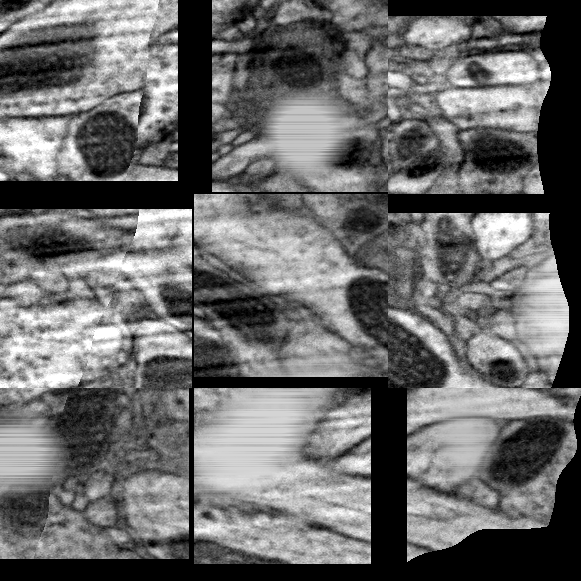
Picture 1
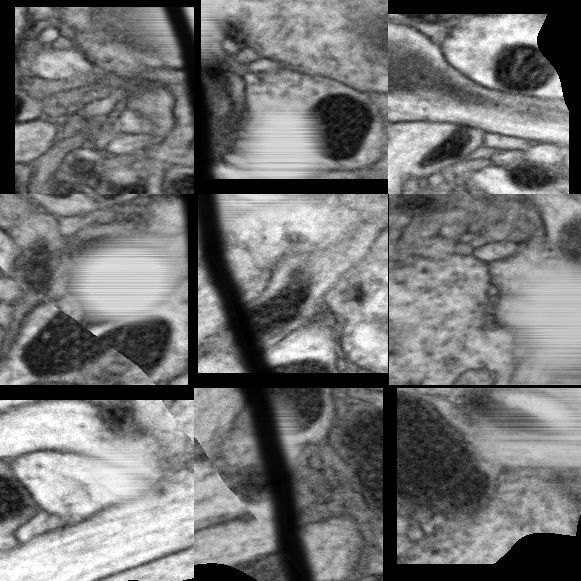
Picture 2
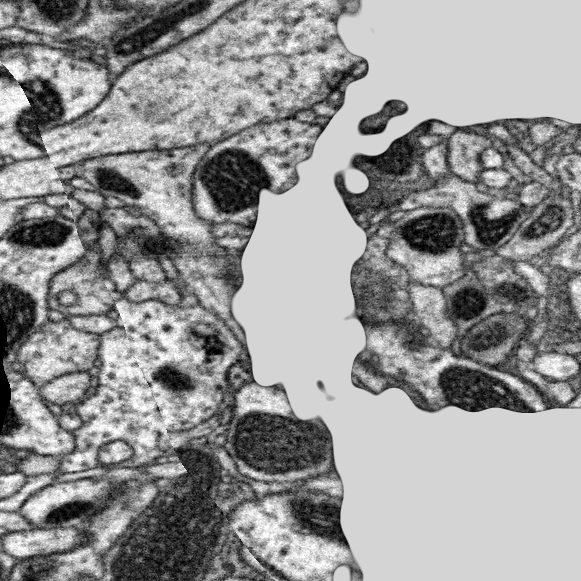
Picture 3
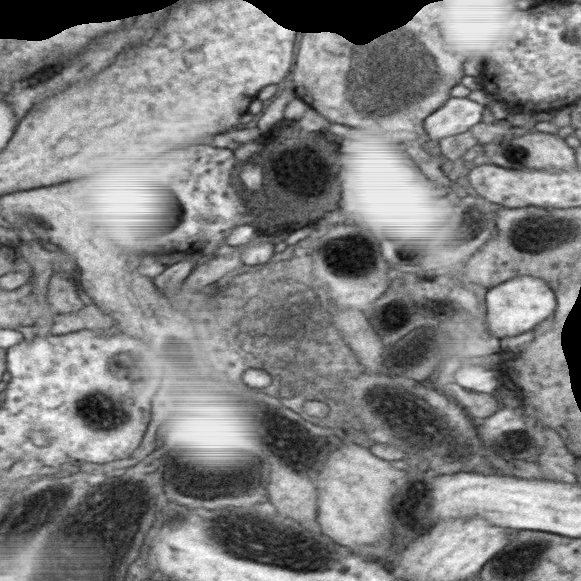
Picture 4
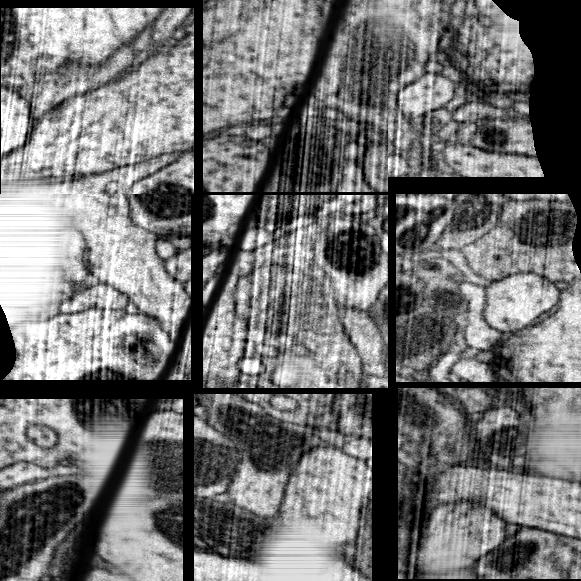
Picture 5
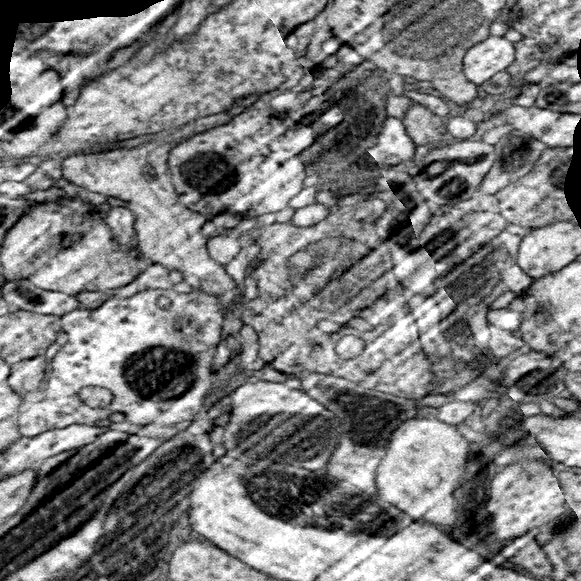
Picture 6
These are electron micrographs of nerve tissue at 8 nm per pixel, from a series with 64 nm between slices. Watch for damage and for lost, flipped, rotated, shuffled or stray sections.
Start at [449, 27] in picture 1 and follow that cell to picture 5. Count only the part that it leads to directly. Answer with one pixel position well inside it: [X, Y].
[432, 91]

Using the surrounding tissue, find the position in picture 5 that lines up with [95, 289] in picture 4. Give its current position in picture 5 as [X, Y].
[103, 269]

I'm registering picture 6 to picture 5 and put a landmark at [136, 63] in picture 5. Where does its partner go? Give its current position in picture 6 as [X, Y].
[170, 30]

